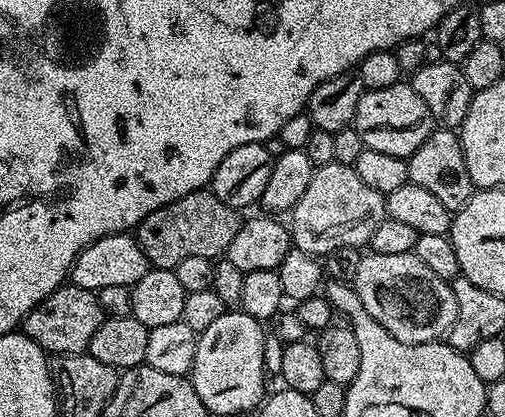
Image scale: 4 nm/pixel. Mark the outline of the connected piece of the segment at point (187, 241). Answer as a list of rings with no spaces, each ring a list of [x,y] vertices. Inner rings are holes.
[[[199,190],[184,194],[184,198],[148,214],[148,218],[141,220],[137,226],[136,239],[150,265],[174,269],[184,262],[184,258],[214,260],[221,257],[228,246],[232,246],[232,238],[236,238],[236,230],[240,230],[242,222],[239,209],[224,206],[224,202],[220,202],[212,191]]]

